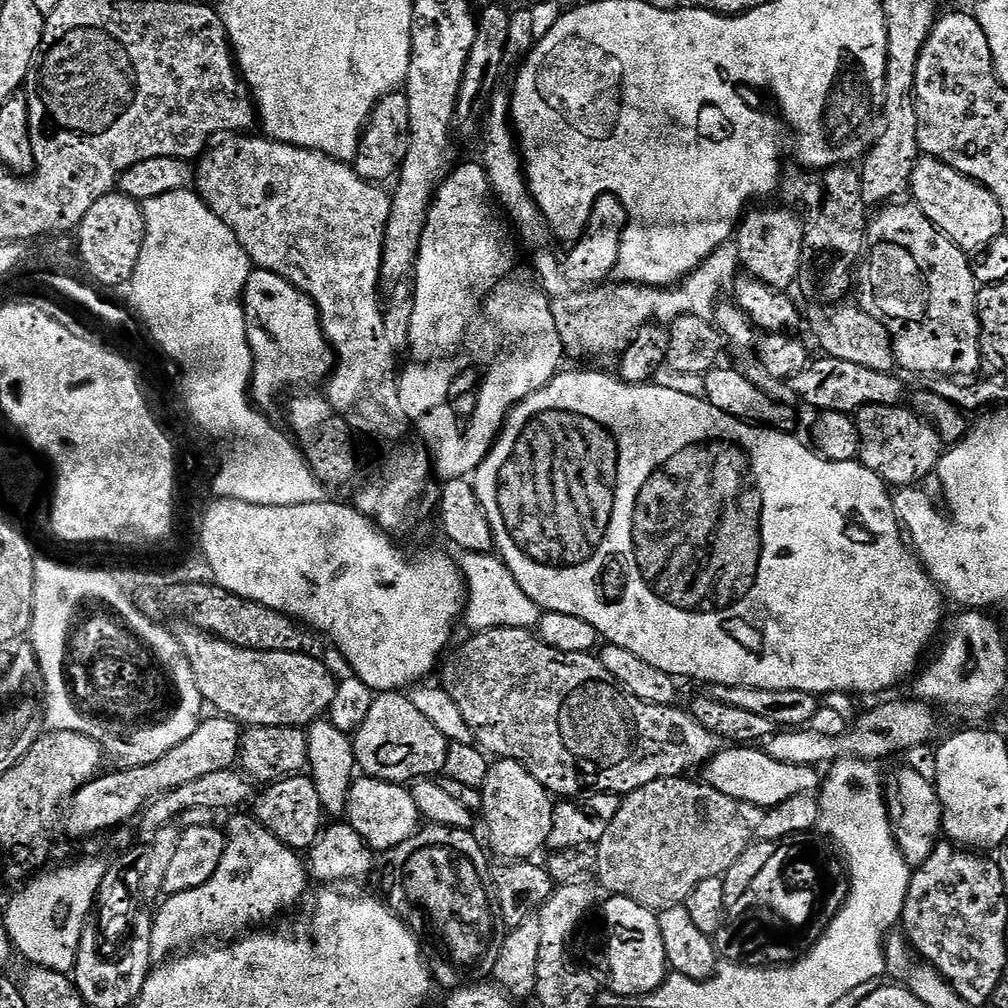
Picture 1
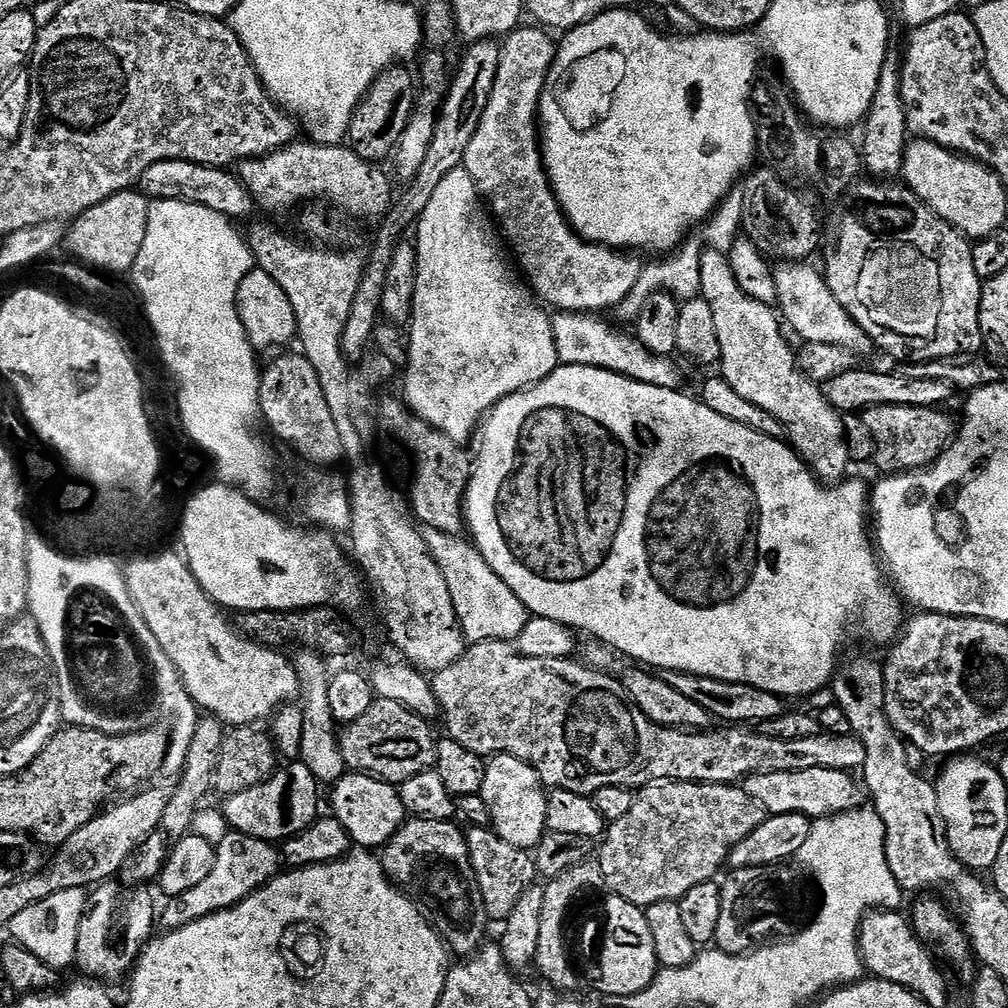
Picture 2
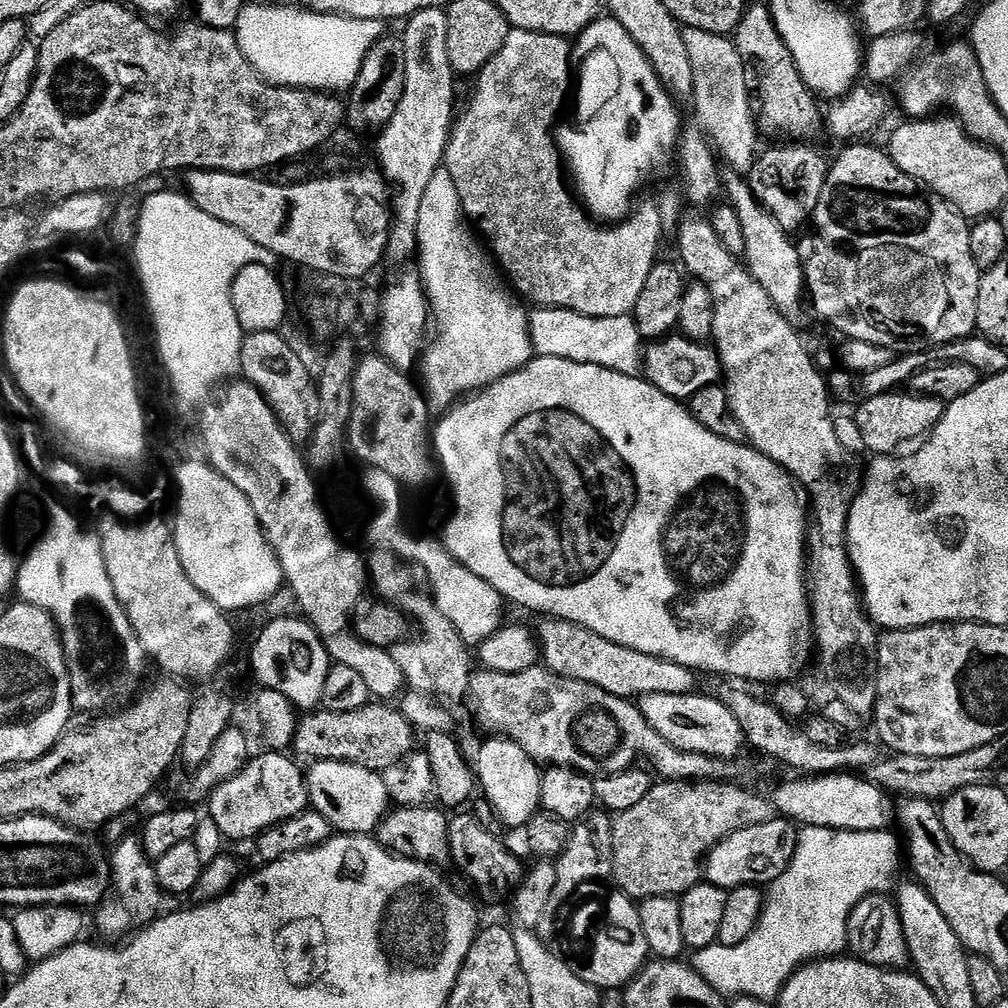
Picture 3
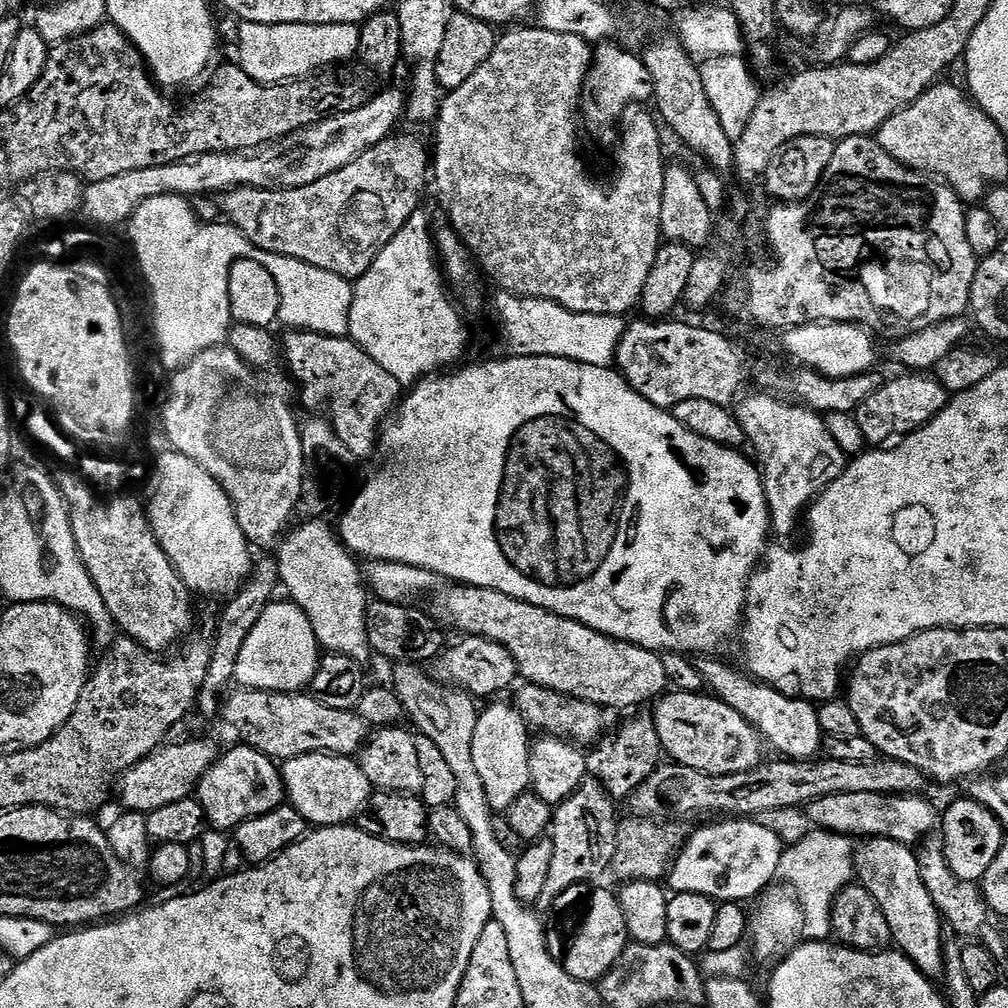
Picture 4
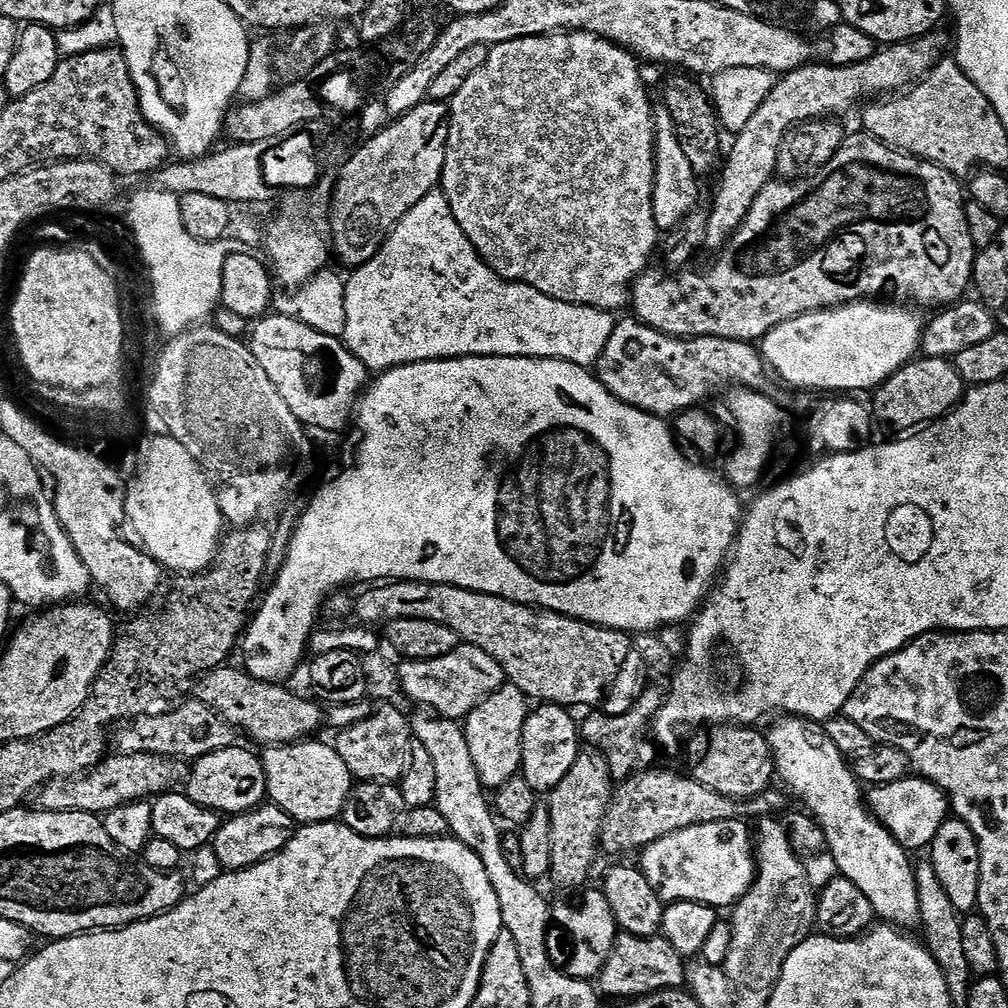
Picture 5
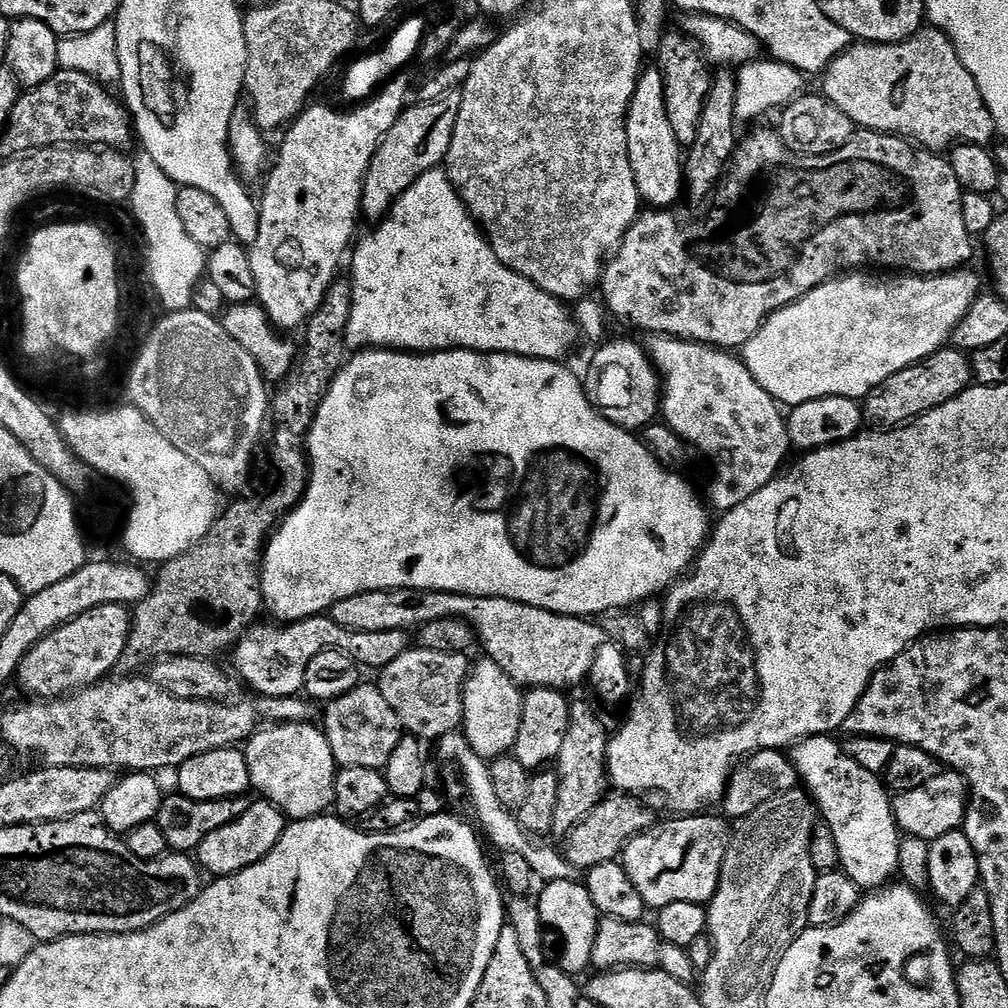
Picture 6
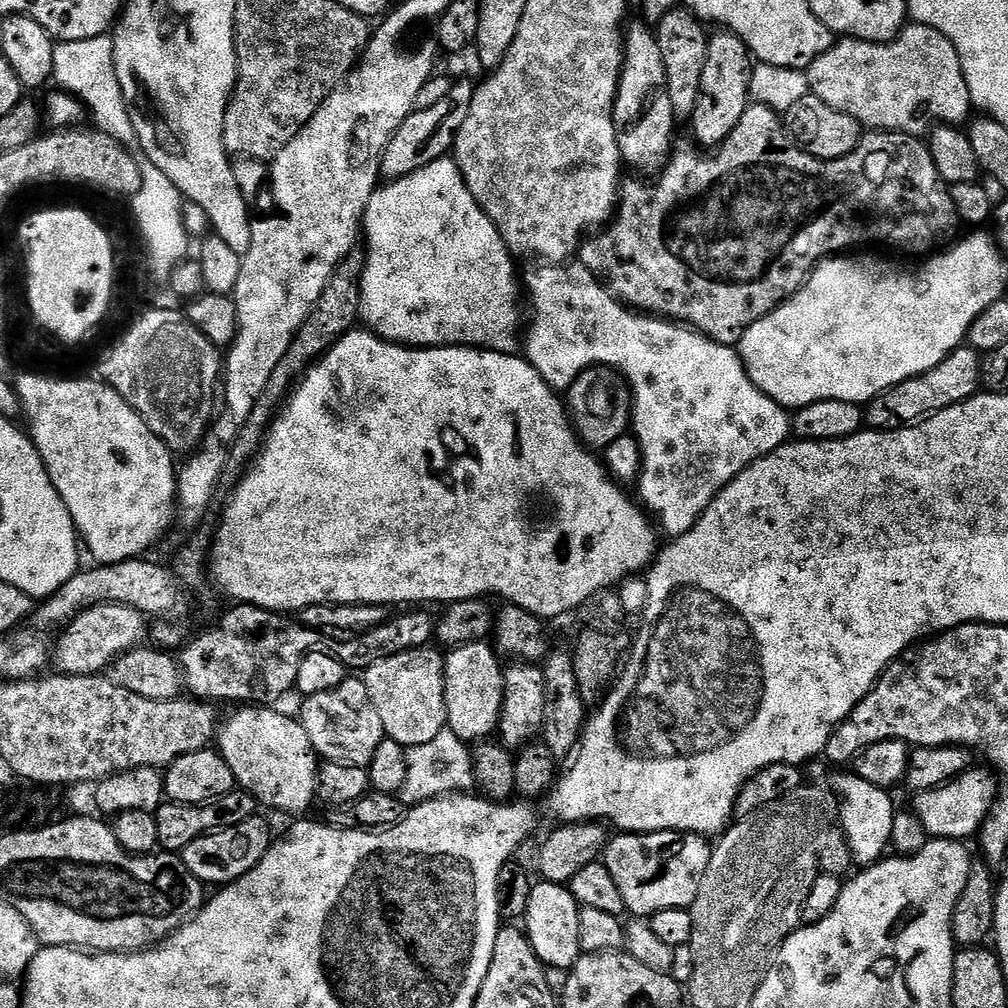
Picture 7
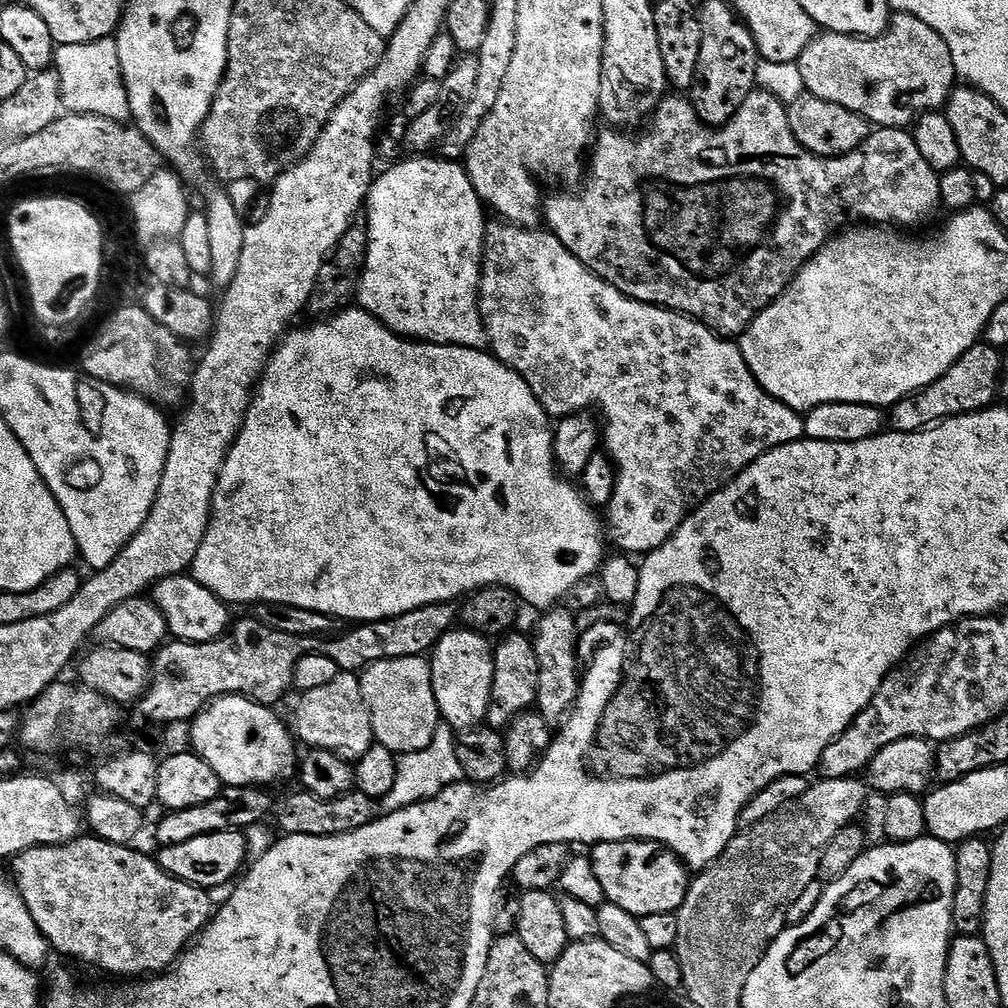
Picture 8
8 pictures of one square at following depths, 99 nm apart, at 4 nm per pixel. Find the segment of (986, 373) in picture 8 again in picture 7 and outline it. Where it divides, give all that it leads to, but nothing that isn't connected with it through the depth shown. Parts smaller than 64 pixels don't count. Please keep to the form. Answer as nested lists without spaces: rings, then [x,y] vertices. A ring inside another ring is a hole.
[[[971,346],[956,348],[942,363],[934,366],[934,370],[926,370],[869,400],[864,414],[865,425],[873,432],[891,432],[897,428],[910,428],[928,419],[935,412],[946,410],[958,402],[977,395],[982,388],[981,359],[981,353]]]

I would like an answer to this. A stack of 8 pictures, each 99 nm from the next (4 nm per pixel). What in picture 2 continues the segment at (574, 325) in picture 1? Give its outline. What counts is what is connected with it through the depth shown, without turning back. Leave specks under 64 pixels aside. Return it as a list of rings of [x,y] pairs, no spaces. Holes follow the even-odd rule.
[[[736,186],[720,201],[720,207],[712,213],[707,223],[699,229],[699,232],[701,231],[700,236],[695,236],[696,234],[689,235],[667,258],[657,259],[660,260],[657,264],[645,263],[641,267],[638,282],[634,282],[634,290],[630,290],[630,294],[626,294],[626,298],[622,298],[622,302],[616,305],[614,315],[620,320],[634,322],[638,318],[642,306],[645,305],[646,298],[650,298],[650,294],[658,294],[659,292],[668,292],[680,302],[697,299],[700,296],[700,287],[702,286],[700,263],[705,253],[703,248],[710,246],[711,251],[727,254],[732,248],[732,241],[741,235],[743,227],[744,190],[743,187]]]

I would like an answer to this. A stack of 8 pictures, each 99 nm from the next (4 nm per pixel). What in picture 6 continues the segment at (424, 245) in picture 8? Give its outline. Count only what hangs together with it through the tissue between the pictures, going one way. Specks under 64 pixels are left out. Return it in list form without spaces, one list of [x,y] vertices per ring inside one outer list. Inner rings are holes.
[[[433,170],[422,174],[410,190],[406,190],[397,198],[396,203],[392,205],[387,216],[383,217],[375,225],[376,228],[360,245],[355,245],[352,256],[352,276],[350,283],[352,285],[352,309],[350,310],[350,322],[346,326],[345,345],[352,350],[395,350],[397,352],[411,352],[413,354],[427,354],[430,352],[450,352],[454,348],[464,348],[467,352],[501,352],[511,356],[525,356],[535,360],[555,360],[559,361],[560,356],[564,356],[572,348],[576,336],[578,340],[578,325],[574,319],[573,313],[568,312],[563,303],[556,297],[546,294],[534,282],[522,278],[514,270],[510,270],[502,262],[498,262],[498,254],[488,244],[488,238],[484,235],[481,227],[477,224],[471,212],[462,201],[460,195],[454,190],[454,186],[448,180],[447,171]]]

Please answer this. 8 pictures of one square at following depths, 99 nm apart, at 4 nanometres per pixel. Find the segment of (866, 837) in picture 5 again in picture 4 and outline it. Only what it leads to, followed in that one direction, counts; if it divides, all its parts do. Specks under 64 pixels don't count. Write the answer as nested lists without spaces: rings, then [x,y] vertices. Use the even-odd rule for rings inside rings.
[[[698,654],[692,661],[696,670],[700,672],[705,687],[717,699],[726,702],[732,710],[742,714],[761,737],[767,743],[769,741],[785,759],[808,762],[821,753],[824,735],[821,723],[818,722],[817,707],[811,701],[803,697],[786,696],[776,688],[762,684],[747,673],[740,673],[716,658],[708,654]],[[869,837],[853,849],[853,871],[860,886],[878,902],[889,923],[892,941],[914,966],[926,977],[944,975],[944,923],[934,906],[930,892],[922,882],[917,853],[906,844],[892,839]]]

